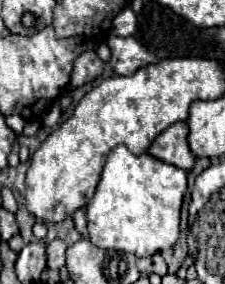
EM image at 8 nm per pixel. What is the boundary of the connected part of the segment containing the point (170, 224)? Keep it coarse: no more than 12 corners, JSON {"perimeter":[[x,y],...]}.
{"perimeter":[[111,150],[89,240],[137,258],[179,238],[187,172]]}

